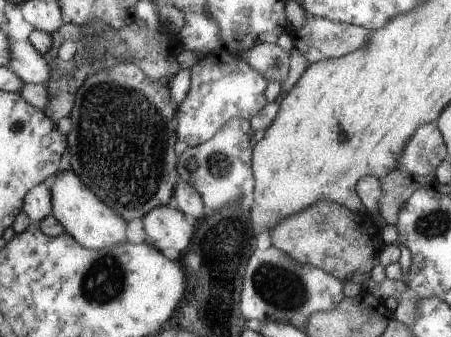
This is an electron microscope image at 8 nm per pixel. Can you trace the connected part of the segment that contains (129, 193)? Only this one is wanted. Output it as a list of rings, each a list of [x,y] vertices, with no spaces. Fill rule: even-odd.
[[[133,62],[117,63],[109,70],[99,70],[77,90],[70,114],[73,126],[68,133],[72,154],[70,169],[127,223],[141,219],[150,210],[173,203],[175,184],[179,180],[177,152],[173,150],[175,126],[178,126],[175,109],[170,87],[152,80]]]

